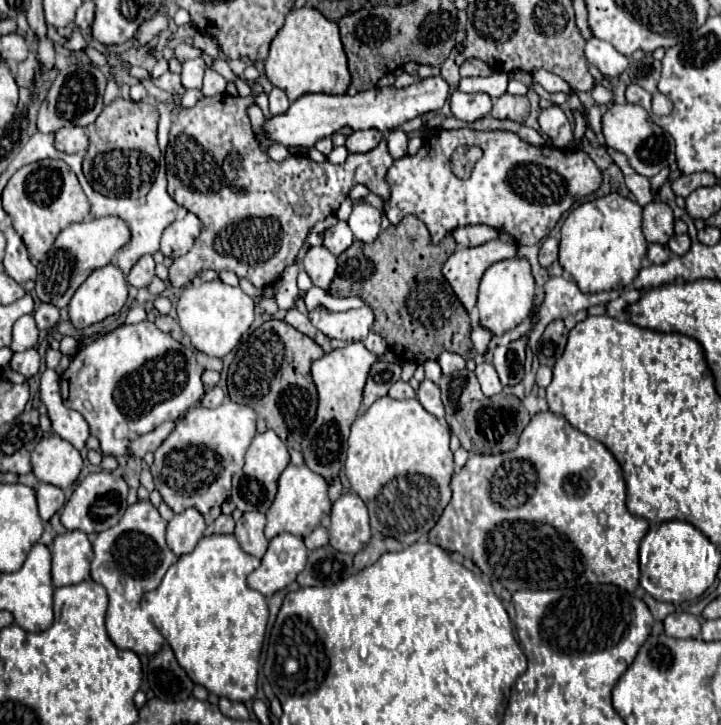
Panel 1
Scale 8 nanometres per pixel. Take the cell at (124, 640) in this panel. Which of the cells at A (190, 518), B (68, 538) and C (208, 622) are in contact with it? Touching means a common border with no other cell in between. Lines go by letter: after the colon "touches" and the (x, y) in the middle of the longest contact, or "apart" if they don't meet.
A: touches (167, 543)
B: touches (91, 559)
C: touches (150, 590)

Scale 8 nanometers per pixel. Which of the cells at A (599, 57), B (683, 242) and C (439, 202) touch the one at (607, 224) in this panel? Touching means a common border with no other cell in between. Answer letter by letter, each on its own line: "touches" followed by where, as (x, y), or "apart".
A: apart
B: apart
C: touches (578, 202)

